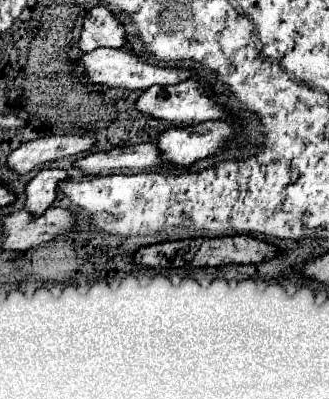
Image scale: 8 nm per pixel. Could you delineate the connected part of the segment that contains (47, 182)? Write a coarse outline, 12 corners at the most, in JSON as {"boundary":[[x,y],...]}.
{"boundary":[[41,169],[25,187],[25,209],[39,217],[55,199],[63,169]]}

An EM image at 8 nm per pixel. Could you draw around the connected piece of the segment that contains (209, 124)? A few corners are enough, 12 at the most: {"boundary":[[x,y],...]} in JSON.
{"boundary":[[227,121],[169,127],[161,159],[187,167],[229,145]]}

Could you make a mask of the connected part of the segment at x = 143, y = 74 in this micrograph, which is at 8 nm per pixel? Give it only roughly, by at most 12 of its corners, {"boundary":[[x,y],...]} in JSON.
{"boundary":[[123,49],[77,61],[93,85],[147,89],[189,79],[189,71],[139,61]]}

